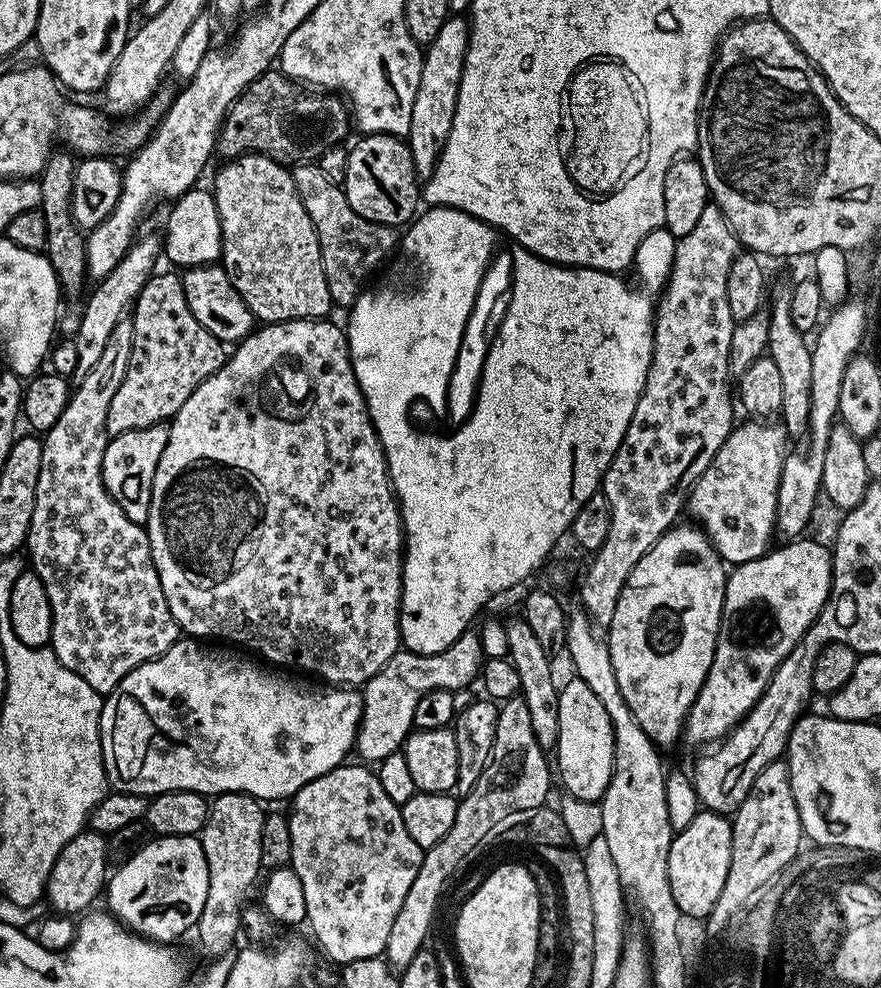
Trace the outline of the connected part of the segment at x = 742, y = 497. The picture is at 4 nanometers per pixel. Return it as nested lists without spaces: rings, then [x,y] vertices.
[[[755,418],[747,422],[733,427],[710,466],[697,478],[686,505],[687,515],[697,520],[693,521],[728,566],[757,560],[769,551],[776,531],[778,482],[790,451],[790,437],[783,423],[761,422]]]

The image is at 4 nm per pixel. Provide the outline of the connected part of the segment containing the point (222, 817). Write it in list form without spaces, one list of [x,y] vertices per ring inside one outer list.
[[[223,792],[221,796],[211,797],[208,806],[208,817],[204,828],[198,833],[202,850],[206,854],[206,866],[210,870],[210,890],[206,890],[206,906],[202,906],[200,920],[196,923],[195,935],[200,935],[200,944],[212,955],[219,958],[229,951],[228,948],[241,935],[240,913],[243,911],[244,898],[252,888],[256,875],[262,872],[262,826],[266,815],[265,805],[255,796],[247,796],[241,792]]]

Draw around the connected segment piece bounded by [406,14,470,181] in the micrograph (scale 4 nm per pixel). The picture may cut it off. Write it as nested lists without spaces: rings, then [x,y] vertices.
[[[452,14],[442,22],[438,34],[434,34],[434,42],[430,42],[423,49],[424,61],[420,85],[418,94],[414,94],[414,110],[410,110],[410,130],[406,137],[408,149],[414,158],[414,170],[421,181],[432,177],[442,150],[446,146],[446,138],[450,138],[469,35],[469,21],[463,15]]]

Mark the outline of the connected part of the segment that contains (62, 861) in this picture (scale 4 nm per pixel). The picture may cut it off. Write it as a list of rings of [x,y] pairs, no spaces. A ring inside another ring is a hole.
[[[81,830],[74,838],[70,838],[70,842],[66,842],[66,846],[62,846],[62,854],[58,854],[44,887],[46,904],[48,900],[53,913],[76,918],[79,912],[86,911],[99,896],[101,899],[106,888],[106,877],[110,872],[108,844],[109,841],[101,832]]]

